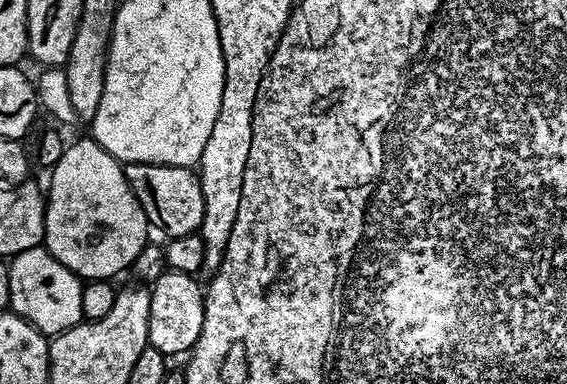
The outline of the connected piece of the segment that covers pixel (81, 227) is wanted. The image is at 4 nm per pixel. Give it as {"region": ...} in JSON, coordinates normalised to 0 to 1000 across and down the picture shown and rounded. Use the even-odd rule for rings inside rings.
{"region":[[[145,352],[127,383],[109,391],[106,414],[86,443],[78,643],[131,708],[132,724],[201,727],[206,711],[235,693],[240,664],[261,635],[257,604],[266,604],[268,589],[220,464],[217,432],[171,378],[164,354]]]}

